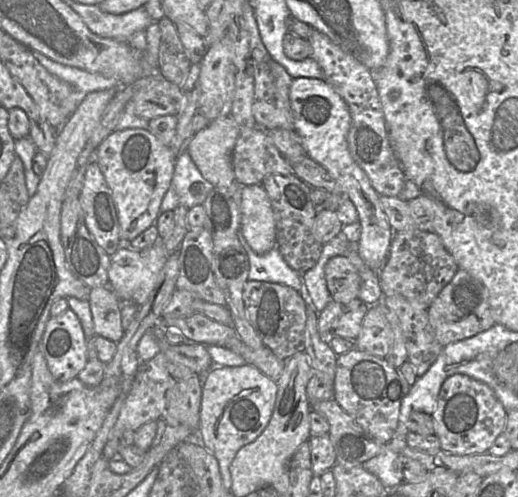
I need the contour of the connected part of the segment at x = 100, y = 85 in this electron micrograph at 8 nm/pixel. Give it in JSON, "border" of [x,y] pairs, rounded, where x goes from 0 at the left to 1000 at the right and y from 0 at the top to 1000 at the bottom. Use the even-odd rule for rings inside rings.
{"border":[[[66,105],[66,113],[95,147],[133,167],[147,179],[149,187],[156,185],[164,193],[176,185],[241,173],[195,149],[168,145],[147,135],[135,135],[106,125],[73,105]]]}

